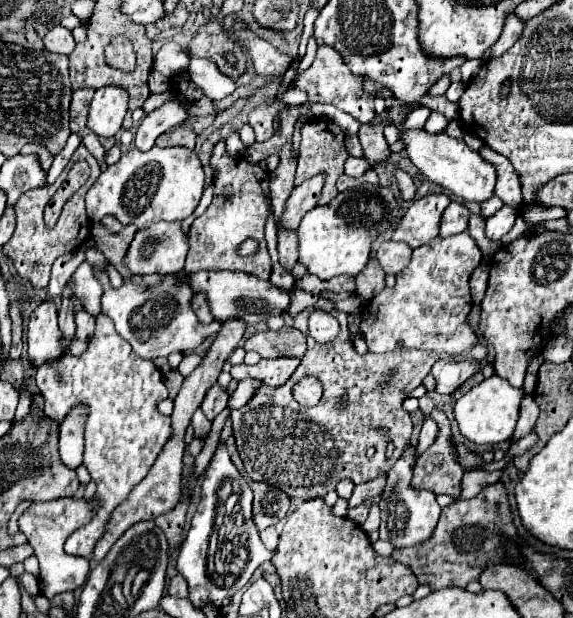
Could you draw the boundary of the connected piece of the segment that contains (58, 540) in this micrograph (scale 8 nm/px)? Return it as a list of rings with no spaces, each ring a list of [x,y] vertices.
[[[95,496],[93,498],[55,498],[49,502],[37,502],[31,504],[19,518],[19,530],[27,536],[29,544],[33,546],[33,552],[41,566],[41,588],[47,598],[53,598],[61,592],[75,590],[85,584],[85,578],[89,574],[89,560],[81,556],[71,556],[63,550],[65,540],[87,524],[95,516]]]

